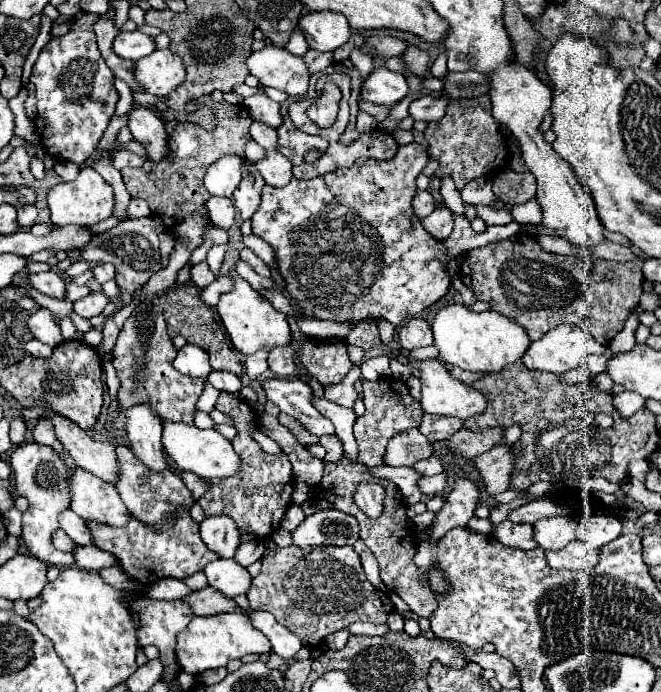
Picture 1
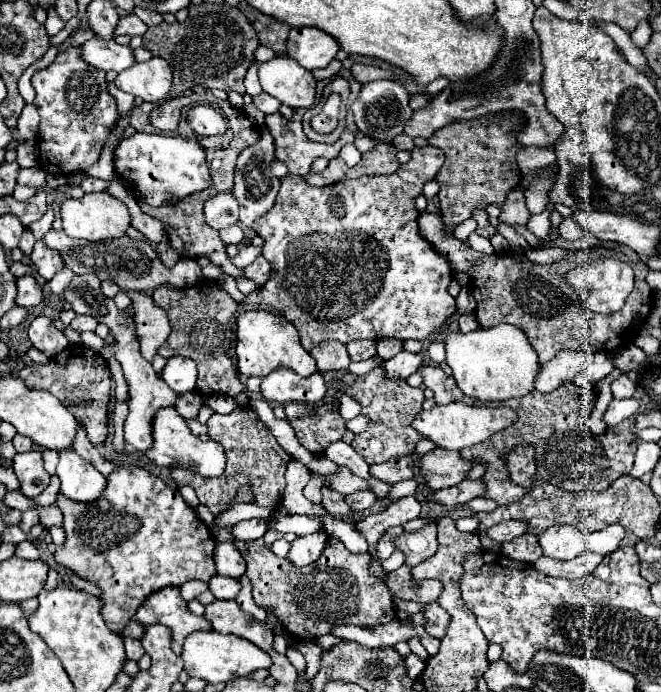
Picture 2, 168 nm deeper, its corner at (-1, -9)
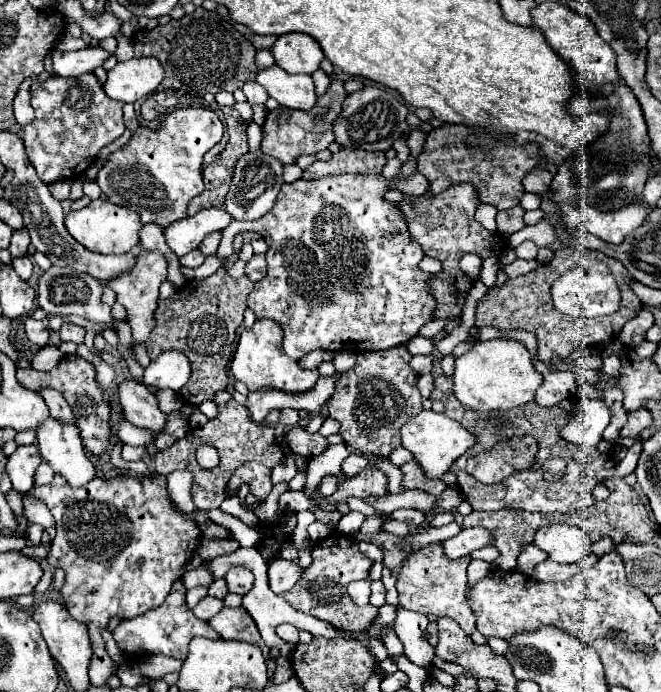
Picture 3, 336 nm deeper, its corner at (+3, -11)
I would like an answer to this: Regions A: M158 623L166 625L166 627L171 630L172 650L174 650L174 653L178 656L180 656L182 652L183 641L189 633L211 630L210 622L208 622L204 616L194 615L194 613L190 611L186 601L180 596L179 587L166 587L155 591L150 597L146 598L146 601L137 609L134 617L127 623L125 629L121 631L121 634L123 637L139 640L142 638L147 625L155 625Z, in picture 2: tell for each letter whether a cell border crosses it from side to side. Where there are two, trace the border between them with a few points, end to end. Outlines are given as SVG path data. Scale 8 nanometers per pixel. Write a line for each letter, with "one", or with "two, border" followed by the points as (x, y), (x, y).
A: one

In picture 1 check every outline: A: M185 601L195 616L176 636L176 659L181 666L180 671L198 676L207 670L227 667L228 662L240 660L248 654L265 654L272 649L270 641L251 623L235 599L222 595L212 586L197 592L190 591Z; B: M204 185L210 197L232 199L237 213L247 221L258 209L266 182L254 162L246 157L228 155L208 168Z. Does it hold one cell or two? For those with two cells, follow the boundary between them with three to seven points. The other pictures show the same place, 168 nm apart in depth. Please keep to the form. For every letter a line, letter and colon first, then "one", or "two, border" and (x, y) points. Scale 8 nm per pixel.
A: two, border (244, 613), (226, 612), (205, 616), (195, 615)
B: two, border (246, 160), (241, 167), (241, 179), (232, 194), (232, 198)

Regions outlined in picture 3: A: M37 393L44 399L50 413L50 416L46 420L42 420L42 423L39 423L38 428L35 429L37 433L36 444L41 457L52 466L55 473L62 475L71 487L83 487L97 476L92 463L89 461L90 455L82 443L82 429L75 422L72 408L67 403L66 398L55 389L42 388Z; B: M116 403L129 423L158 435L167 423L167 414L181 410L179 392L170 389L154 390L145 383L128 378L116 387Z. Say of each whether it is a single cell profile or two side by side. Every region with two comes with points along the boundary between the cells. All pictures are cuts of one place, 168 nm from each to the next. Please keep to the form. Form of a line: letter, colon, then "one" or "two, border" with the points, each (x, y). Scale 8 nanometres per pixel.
A: two, border (50, 416), (54, 416), (67, 423), (75, 423)
B: two, border (154, 390), (157, 406), (166, 414)

